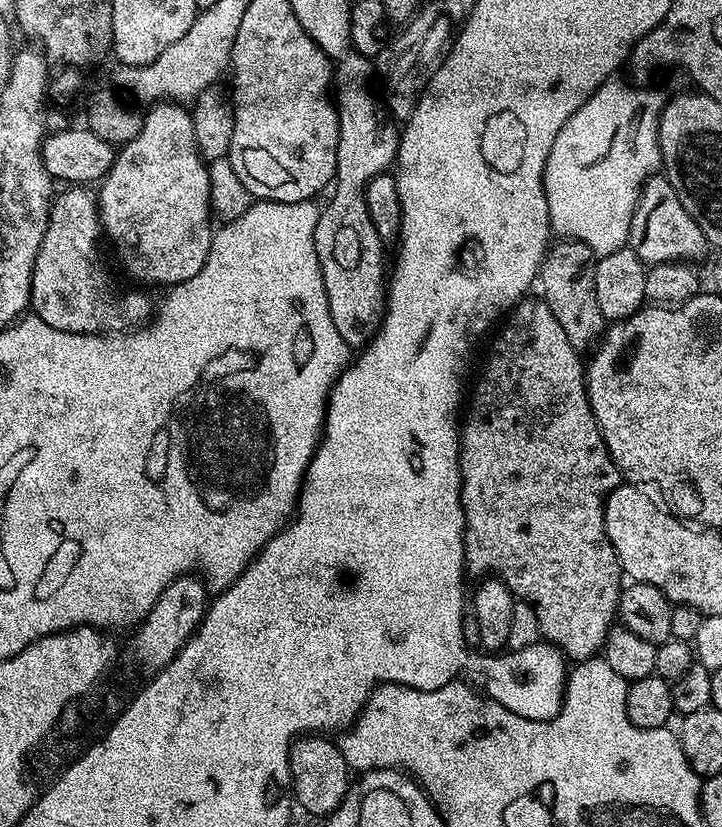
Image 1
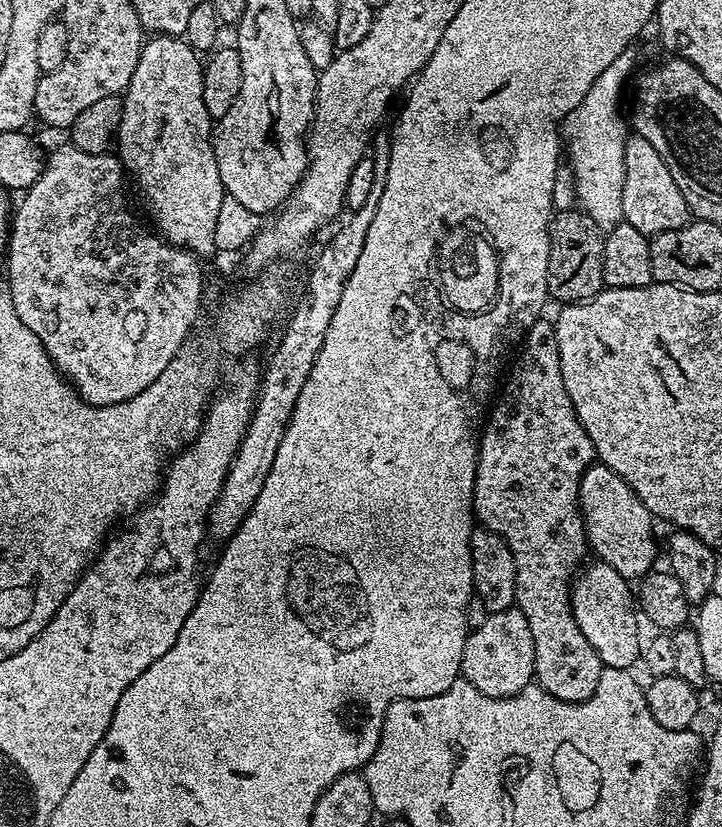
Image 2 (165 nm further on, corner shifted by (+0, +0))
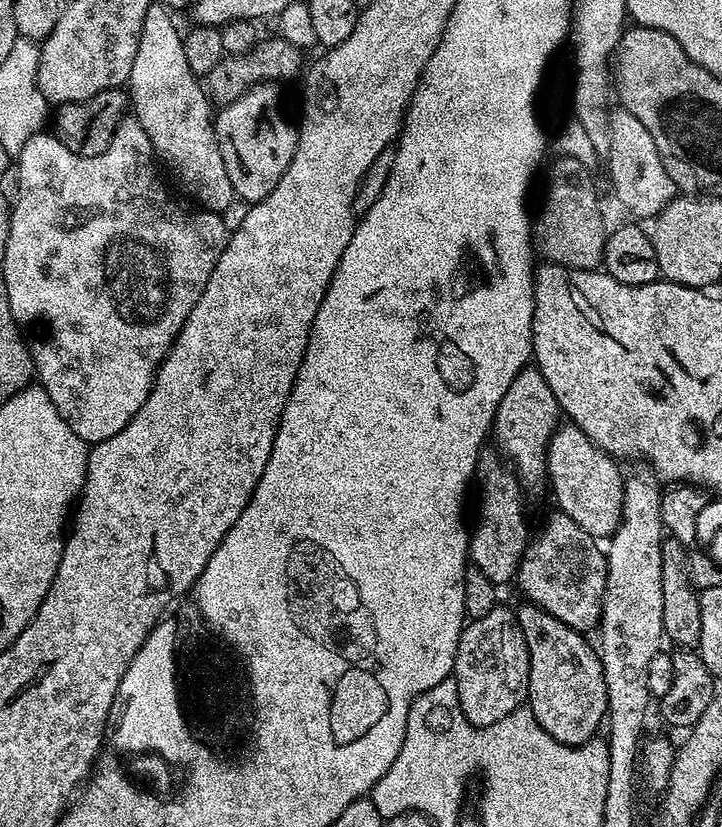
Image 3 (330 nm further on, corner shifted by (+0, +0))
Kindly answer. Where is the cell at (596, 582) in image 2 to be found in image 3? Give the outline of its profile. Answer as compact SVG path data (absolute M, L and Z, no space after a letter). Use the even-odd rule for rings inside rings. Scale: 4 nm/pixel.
M552 510L552 513L544 520L540 533L533 535L528 542L528 548L524 551L524 557L520 559L520 568L516 572L515 587L520 587L523 599L529 604L535 604L543 612L554 614L558 622L570 626L581 634L595 629L600 622L600 611L604 605L604 591L606 590L606 574L608 573L608 558L603 547L598 545L597 537L586 534L574 518L570 518L564 512Z

